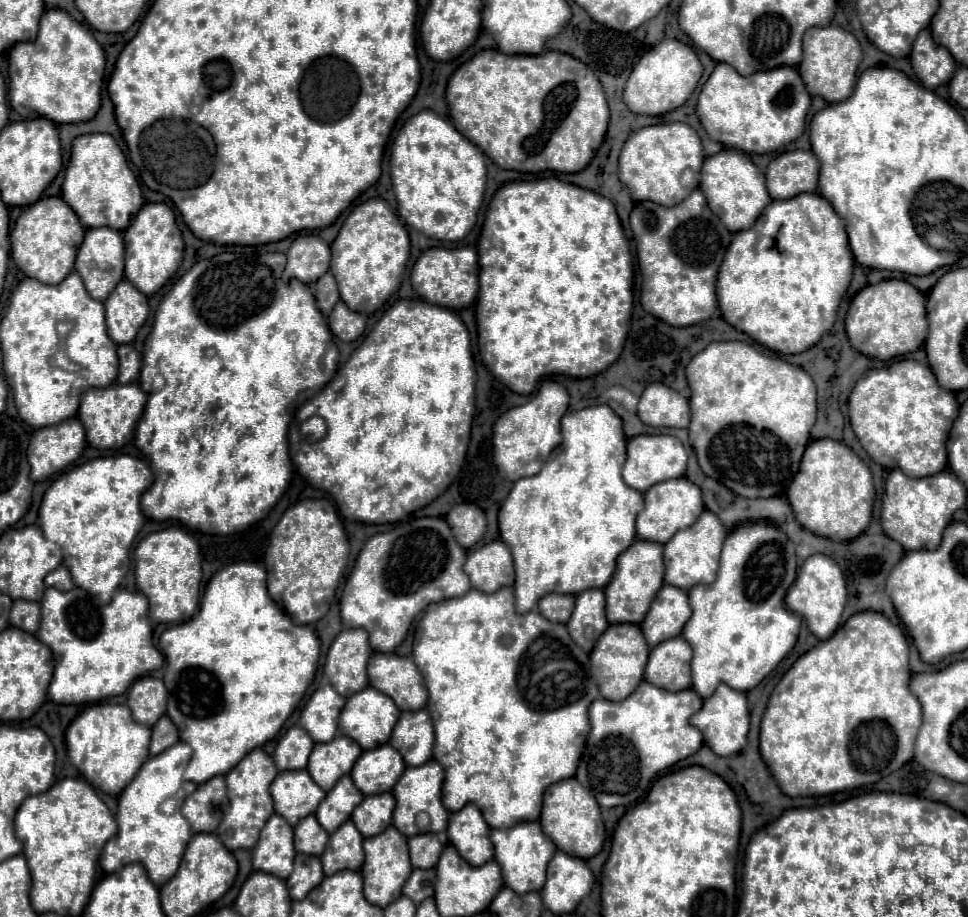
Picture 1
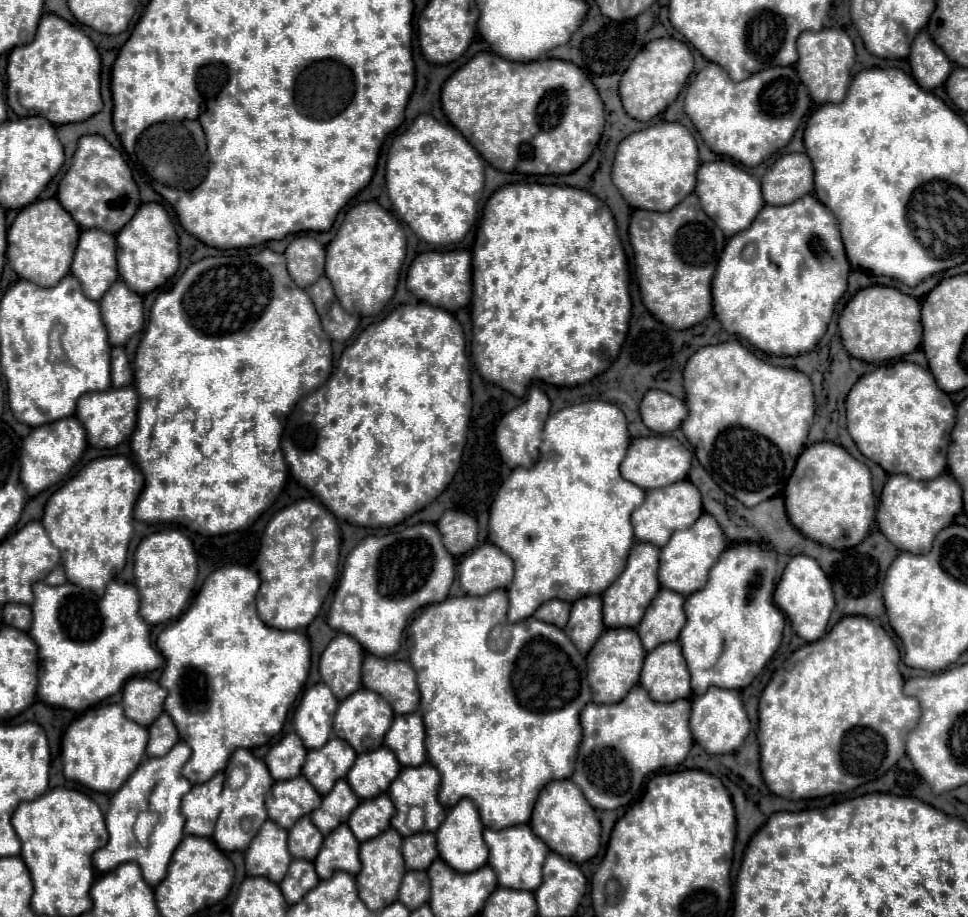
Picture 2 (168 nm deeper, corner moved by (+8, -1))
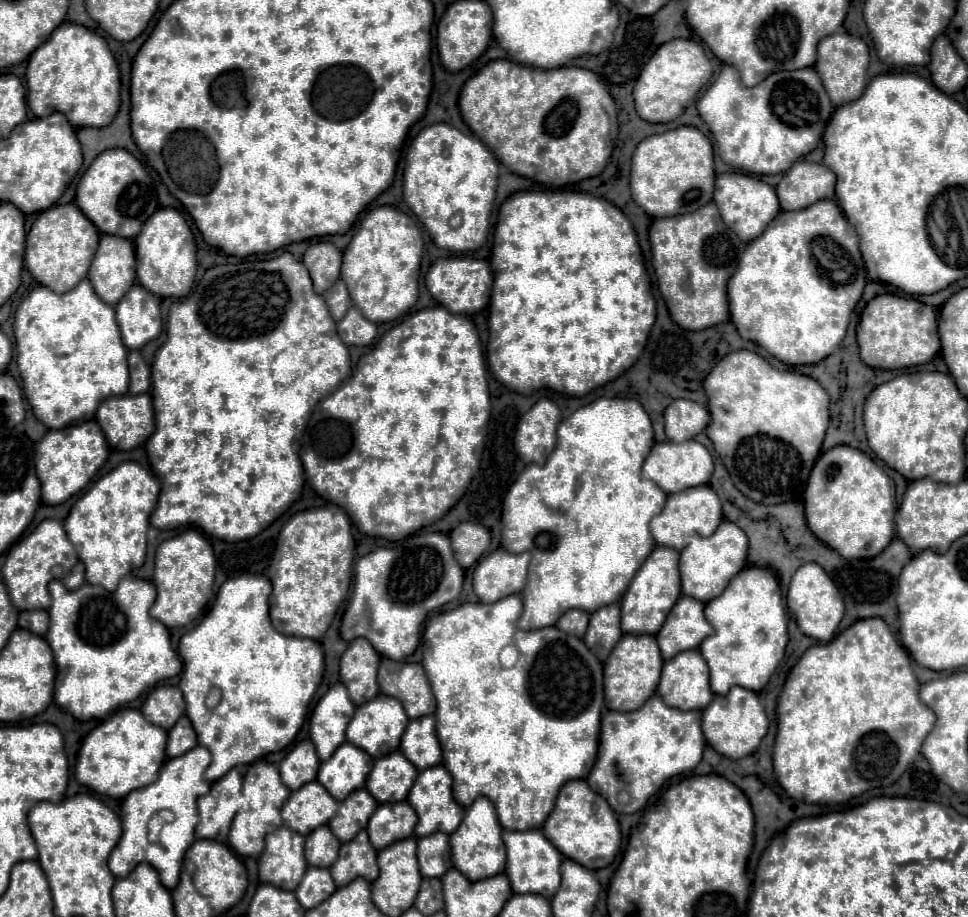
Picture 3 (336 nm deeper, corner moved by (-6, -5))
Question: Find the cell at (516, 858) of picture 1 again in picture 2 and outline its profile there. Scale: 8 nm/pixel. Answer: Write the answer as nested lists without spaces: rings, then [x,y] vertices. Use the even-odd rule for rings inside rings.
[[[528,824],[510,826],[506,830],[484,830],[484,840],[490,848],[488,866],[498,874],[498,884],[516,890],[530,890],[534,892],[542,884],[542,862],[550,852],[548,846],[532,832]]]

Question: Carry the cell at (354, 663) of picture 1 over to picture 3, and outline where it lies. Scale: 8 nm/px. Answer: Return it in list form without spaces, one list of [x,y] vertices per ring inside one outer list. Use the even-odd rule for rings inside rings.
[[[356,638],[348,650],[342,654],[340,658],[340,680],[346,684],[348,694],[352,698],[354,704],[364,704],[370,702],[372,698],[378,696],[378,682],[376,682],[376,674],[378,674],[378,664],[380,664],[380,654],[372,648],[372,644],[366,638]]]

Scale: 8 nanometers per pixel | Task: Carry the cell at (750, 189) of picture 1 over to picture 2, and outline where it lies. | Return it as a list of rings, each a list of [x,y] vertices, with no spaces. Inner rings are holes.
[[[714,160],[700,164],[694,192],[700,198],[702,210],[706,210],[706,214],[714,220],[714,224],[724,232],[726,238],[746,230],[746,226],[750,226],[750,222],[758,216],[758,212],[764,206],[758,178],[754,178],[752,174],[748,174],[746,170],[738,168],[728,160]]]

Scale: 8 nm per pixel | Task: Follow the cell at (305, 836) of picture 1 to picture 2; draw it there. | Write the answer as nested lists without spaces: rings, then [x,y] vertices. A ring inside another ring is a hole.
[[[306,816],[306,818],[300,818],[296,822],[296,826],[288,832],[288,850],[294,858],[314,860],[322,846],[322,840],[324,840],[324,836]]]

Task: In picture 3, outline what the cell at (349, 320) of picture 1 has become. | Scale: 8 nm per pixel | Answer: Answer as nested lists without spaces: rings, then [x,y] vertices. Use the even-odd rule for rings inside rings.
[[[350,308],[338,322],[338,334],[348,346],[370,346],[376,338],[376,324],[366,320],[358,308]]]

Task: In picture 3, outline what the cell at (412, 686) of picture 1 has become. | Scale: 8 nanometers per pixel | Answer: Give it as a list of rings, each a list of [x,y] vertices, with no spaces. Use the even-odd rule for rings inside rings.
[[[382,658],[378,684],[384,694],[402,700],[408,718],[428,716],[436,710],[436,698],[432,694],[422,664]]]

